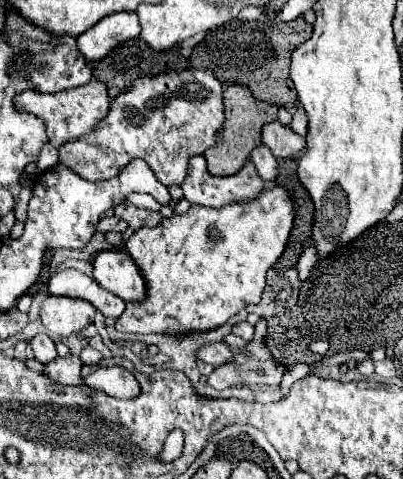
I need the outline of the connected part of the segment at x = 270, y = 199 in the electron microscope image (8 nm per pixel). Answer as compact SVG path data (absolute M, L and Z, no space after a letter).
M275 185L273 189L263 189L263 193L253 197L253 201L249 199L249 201L241 201L241 203L229 203L229 205L223 205L221 209L211 209L211 207L203 207L203 205L191 205L187 213L163 219L157 227L141 227L141 229L137 229L127 239L127 253L131 253L133 261L137 261L139 269L143 271L143 277L149 283L149 297L141 305L127 305L123 315L117 319L115 329L121 331L121 333L173 333L173 335L175 333L185 333L185 331L191 331L191 329L193 331L209 331L209 329L215 329L215 327L223 325L229 317L233 317L241 309L245 309L245 305L259 303L261 293L265 289L265 275L277 263L277 259L283 255L285 243L287 243L291 227L293 227L293 219L295 219L295 207L293 207L293 201L291 201L289 193L281 185Z

